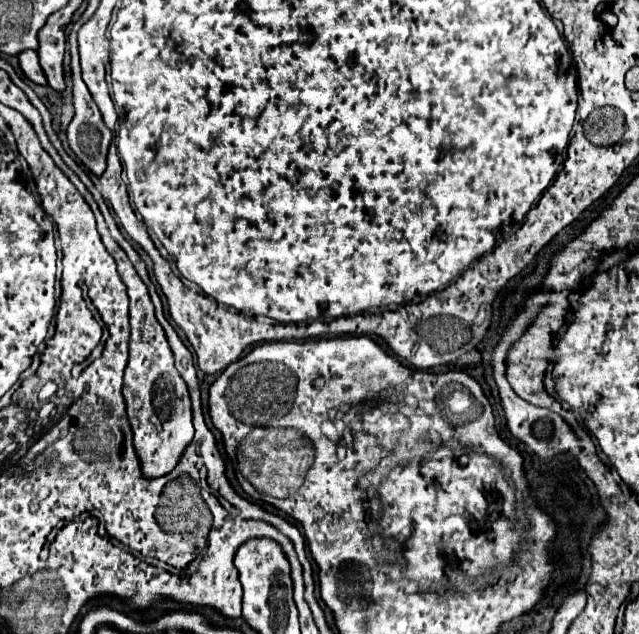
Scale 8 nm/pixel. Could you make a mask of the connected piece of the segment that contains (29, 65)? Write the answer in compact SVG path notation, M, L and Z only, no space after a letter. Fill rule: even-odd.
M34 50L22 52L22 54L18 56L18 60L20 60L20 68L22 68L22 72L24 72L24 76L26 76L28 80L32 80L34 84L40 84L40 86L46 86L46 84L48 84L48 82L46 82L46 76L44 76L40 64L38 64L38 54L36 54Z

